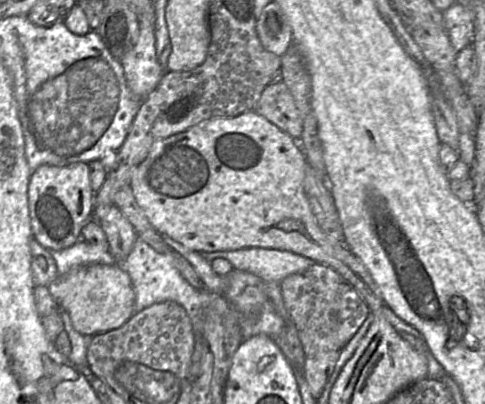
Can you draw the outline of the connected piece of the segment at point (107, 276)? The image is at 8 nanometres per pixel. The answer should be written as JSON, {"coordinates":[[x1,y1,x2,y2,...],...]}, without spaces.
{"coordinates":[[88,264,59,275,48,289,59,307,65,310,74,328,83,335,94,336,120,328,134,315,136,293,128,273,118,265]]}

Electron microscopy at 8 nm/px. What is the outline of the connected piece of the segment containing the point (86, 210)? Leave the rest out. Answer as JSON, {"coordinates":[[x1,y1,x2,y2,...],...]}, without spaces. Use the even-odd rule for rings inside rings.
{"coordinates":[[89,164,59,167,41,165,28,184,28,207,33,237,47,250,64,250,81,240,84,225,92,219,95,193,91,188]]}

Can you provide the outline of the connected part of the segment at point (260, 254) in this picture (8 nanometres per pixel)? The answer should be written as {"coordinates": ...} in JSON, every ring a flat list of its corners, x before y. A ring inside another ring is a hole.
{"coordinates":[[265,248,200,253,207,260,228,260,235,269,252,273,265,282,279,285,288,276,303,272,314,264,311,259,303,256]]}

